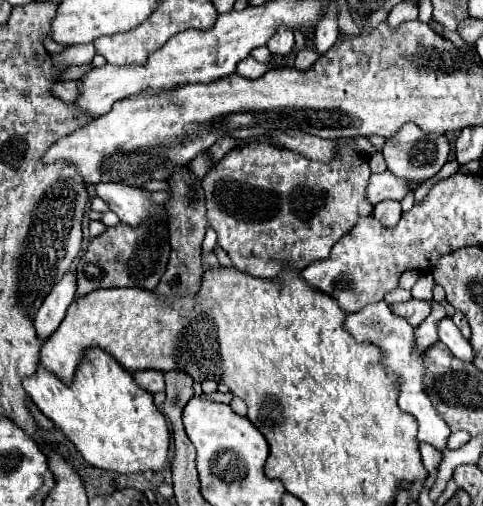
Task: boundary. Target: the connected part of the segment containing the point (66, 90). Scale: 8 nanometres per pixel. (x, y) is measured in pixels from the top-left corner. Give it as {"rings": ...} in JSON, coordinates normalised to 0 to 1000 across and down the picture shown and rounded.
{"rings":[[[122,160],[122,164],[114,164],[110,184],[114,184],[126,200],[147,204],[151,196],[164,192],[164,168],[168,168],[164,160]]]}

